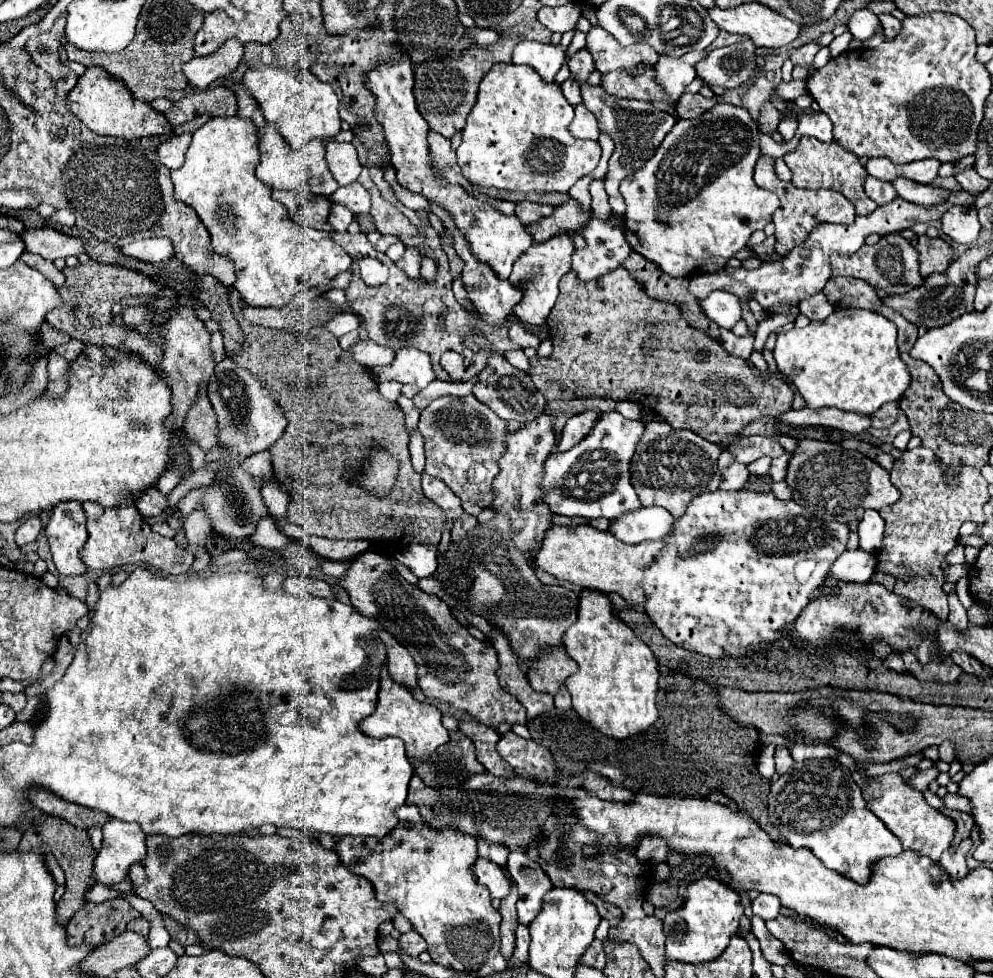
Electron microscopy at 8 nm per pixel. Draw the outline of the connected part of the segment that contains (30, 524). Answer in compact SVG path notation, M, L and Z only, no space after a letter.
M31 516L31 518L21 520L21 526L19 526L17 534L15 534L17 546L25 546L25 544L29 544L29 542L35 542L37 536L39 536L39 532L41 532L41 522L39 522L39 518Z

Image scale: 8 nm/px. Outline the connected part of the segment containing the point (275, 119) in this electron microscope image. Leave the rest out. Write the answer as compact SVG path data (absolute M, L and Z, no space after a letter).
M279 66L253 68L245 72L243 84L257 100L265 120L275 124L285 142L295 150L311 138L329 138L341 130L339 96L333 86L321 82L315 74L309 74L309 70L287 70Z

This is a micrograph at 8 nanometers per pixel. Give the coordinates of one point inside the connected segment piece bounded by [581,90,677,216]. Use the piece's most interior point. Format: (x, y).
(637, 128)

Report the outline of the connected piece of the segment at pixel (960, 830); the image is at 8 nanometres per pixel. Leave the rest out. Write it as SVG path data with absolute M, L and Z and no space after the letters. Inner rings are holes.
M943 808L941 810L943 814L947 814L947 816L951 816L955 822L957 822L957 830L955 830L955 838L953 838L953 846L959 846L961 844L961 840L965 840L965 838L969 838L969 834L971 834L971 830L973 830L973 816L971 814L967 814L967 812L959 812L959 810L949 810L949 808Z

